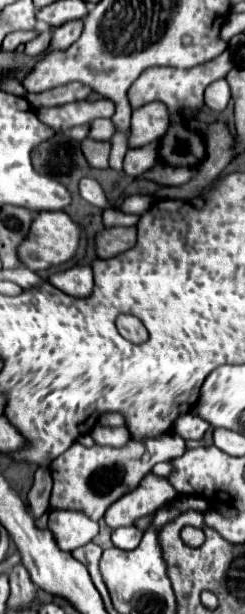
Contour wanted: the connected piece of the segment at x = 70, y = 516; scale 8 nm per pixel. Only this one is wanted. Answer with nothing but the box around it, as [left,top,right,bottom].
[49,510,99,552]

